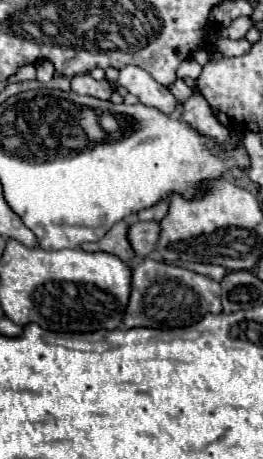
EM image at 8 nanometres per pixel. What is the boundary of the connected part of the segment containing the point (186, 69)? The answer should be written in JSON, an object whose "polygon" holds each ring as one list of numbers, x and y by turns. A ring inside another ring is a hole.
{"polygon":[[193,59,184,60,181,65,178,67,176,71,176,75,180,79,184,79,185,77,190,77,196,80,202,71,202,66,199,65]]}

